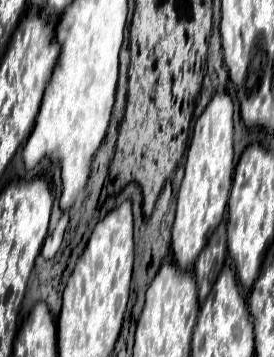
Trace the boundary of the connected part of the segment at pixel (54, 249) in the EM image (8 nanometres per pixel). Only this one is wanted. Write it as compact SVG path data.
M64 215L64 217L60 219L58 227L54 229L54 233L46 237L46 243L44 243L44 249L42 249L42 257L44 257L44 259L52 259L52 257L58 253L58 249L60 249L60 243L62 243L62 239L64 239L66 225L68 225L68 217Z

